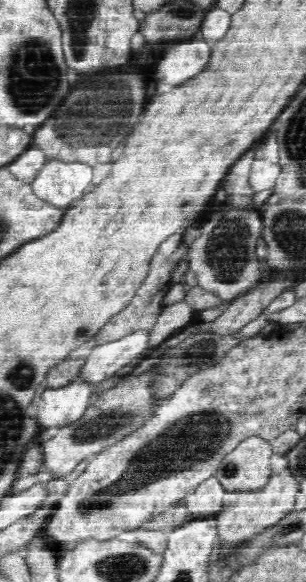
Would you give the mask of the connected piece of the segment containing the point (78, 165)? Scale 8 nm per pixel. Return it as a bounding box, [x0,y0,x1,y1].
[33,158,93,206]

